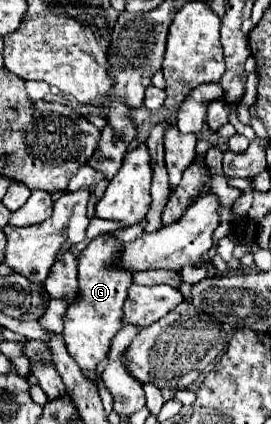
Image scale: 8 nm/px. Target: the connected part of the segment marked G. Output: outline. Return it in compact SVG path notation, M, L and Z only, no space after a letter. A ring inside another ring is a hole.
M102 233L82 249L78 257L78 295L76 301L68 305L64 317L62 337L66 341L68 353L72 353L74 361L96 381L96 365L108 355L114 335L122 329L122 305L128 297L128 289L132 285L132 273L122 269L120 253L124 243L116 239L112 233Z

